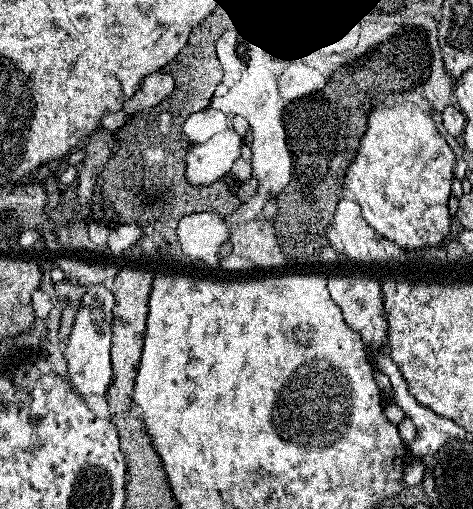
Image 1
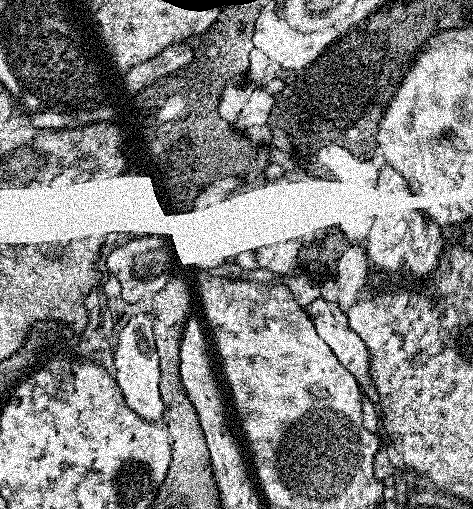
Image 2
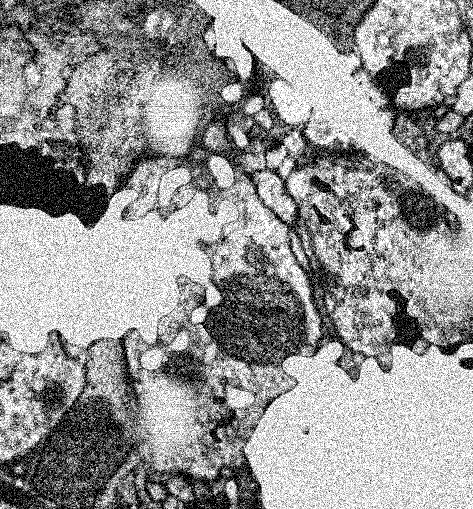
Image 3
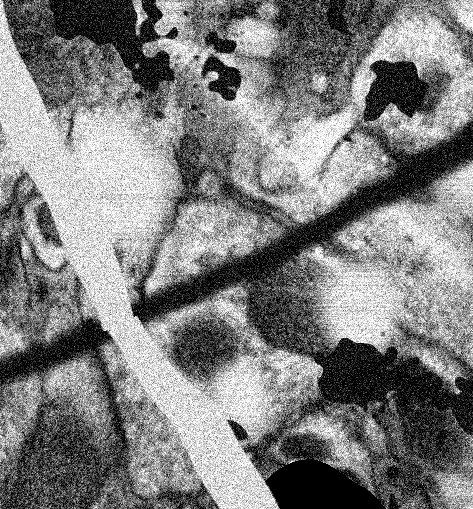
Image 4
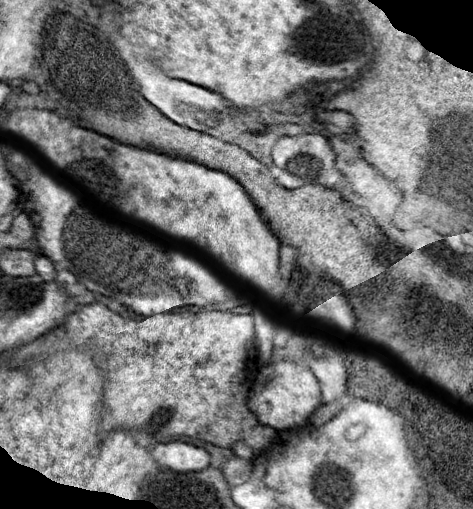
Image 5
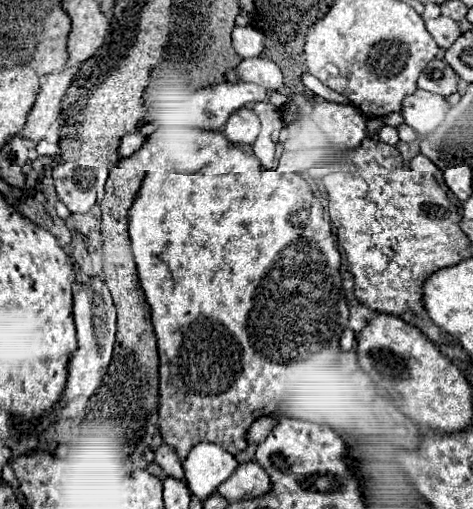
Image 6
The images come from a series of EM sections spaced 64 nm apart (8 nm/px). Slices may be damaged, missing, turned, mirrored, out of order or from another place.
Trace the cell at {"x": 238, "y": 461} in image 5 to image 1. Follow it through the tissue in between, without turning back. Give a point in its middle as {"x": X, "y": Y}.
{"x": 472, "y": 242}

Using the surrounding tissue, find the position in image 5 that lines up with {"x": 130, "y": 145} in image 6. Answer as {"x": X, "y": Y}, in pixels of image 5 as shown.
{"x": 287, "y": 254}

